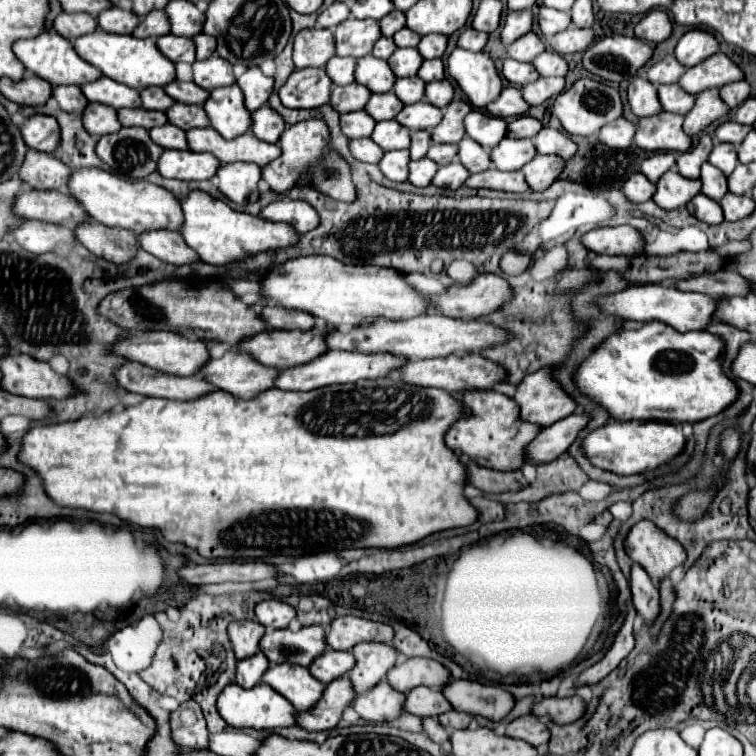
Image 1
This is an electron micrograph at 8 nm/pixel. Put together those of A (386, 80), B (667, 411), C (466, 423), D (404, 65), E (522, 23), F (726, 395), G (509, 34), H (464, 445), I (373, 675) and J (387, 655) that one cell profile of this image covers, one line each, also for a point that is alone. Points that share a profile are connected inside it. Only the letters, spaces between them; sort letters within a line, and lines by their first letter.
A
B F
C H
D
E G
I J

